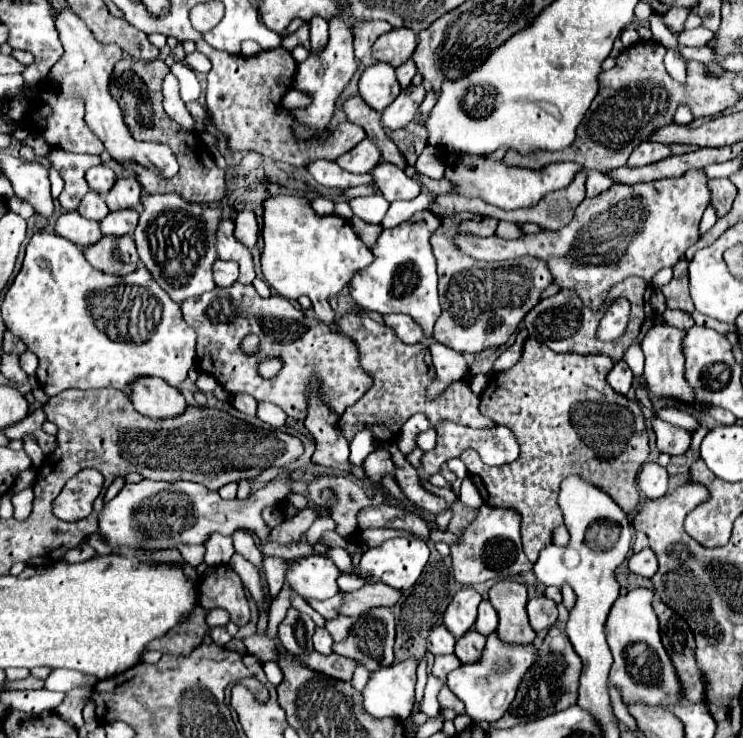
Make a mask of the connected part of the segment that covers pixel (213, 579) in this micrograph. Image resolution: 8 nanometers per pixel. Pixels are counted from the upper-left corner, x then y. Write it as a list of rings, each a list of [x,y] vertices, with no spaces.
[[[228,564],[216,568],[214,574],[202,578],[200,606],[204,608],[226,608],[234,624],[244,626],[250,620],[250,608],[246,600],[246,590],[240,576]]]

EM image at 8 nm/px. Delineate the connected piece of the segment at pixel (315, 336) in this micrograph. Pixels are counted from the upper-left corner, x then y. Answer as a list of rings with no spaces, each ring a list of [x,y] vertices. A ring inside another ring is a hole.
[[[234,282],[230,288],[214,288],[198,298],[188,298],[180,308],[184,320],[198,334],[198,368],[214,376],[228,394],[244,392],[254,396],[258,402],[274,402],[290,418],[304,420],[308,414],[312,380],[318,380],[320,400],[336,414],[342,414],[372,386],[372,378],[358,362],[354,342],[320,320],[308,318],[280,294],[260,298],[252,284],[244,286]],[[250,332],[258,334],[262,340],[258,356],[244,356],[240,350],[242,338]],[[266,358],[282,360],[282,368],[274,378],[262,378],[258,374],[258,366]]]

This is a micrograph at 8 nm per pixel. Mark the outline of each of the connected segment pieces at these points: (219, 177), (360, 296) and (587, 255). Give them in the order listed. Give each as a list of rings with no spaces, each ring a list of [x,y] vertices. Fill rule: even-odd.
[[[124,58],[114,66],[112,78],[110,78],[110,92],[114,98],[120,100],[120,106],[124,110],[124,120],[130,126],[130,132],[136,140],[148,140],[148,142],[162,142],[168,144],[180,164],[180,174],[176,174],[172,180],[158,182],[154,186],[154,194],[180,194],[186,202],[206,204],[216,202],[226,194],[226,172],[220,170],[208,150],[208,146],[202,142],[202,136],[188,134],[182,130],[166,112],[162,106],[162,82],[164,76],[170,72],[170,68],[162,60],[134,60]]]
[[[426,212],[422,220],[408,220],[398,224],[396,228],[382,230],[378,244],[372,250],[376,260],[350,280],[350,296],[354,298],[354,302],[366,310],[374,310],[380,314],[410,314],[430,336],[434,322],[442,314],[442,306],[438,300],[436,260],[428,242],[434,228],[438,228],[438,222],[438,216]]]
[[[688,170],[680,178],[664,178],[656,182],[640,182],[632,186],[612,186],[606,192],[586,198],[576,214],[570,226],[550,232],[542,230],[540,234],[526,234],[516,240],[504,240],[500,236],[490,236],[490,238],[480,238],[480,236],[469,235],[459,232],[454,236],[454,244],[459,249],[476,258],[476,260],[512,260],[524,254],[542,258],[548,262],[550,272],[554,274],[554,282],[558,282],[562,288],[574,288],[578,296],[592,308],[598,310],[602,300],[606,298],[608,290],[622,282],[624,278],[636,274],[642,276],[644,280],[650,280],[658,270],[666,266],[674,266],[678,260],[684,258],[684,252],[698,242],[700,238],[700,218],[702,212],[706,210],[710,202],[710,190],[708,190],[708,176],[704,170]]]

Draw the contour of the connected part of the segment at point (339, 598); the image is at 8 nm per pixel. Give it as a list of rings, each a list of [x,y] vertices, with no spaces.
[[[338,592],[334,598],[328,598],[324,602],[318,602],[318,600],[308,600],[308,604],[314,604],[316,606],[316,612],[322,612],[324,618],[332,620],[340,614],[340,606],[344,602],[344,592]]]

